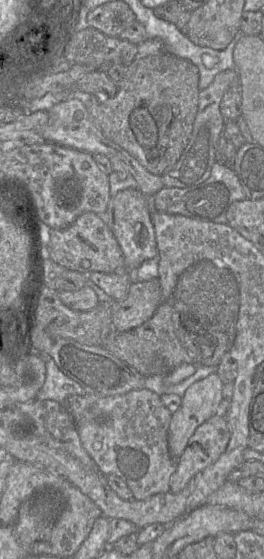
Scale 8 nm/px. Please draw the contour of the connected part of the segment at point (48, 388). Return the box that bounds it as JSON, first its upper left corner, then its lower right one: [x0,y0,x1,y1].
[36,357,86,403]

